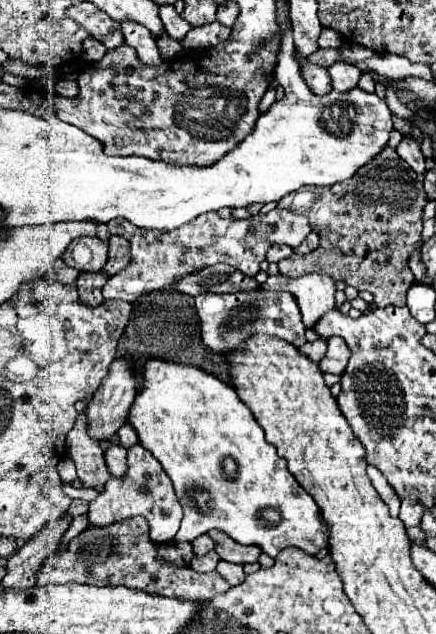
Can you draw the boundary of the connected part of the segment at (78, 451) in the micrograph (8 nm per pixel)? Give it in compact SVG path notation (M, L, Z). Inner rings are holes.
M81 412L73 430L67 434L69 454L77 466L77 476L83 480L85 488L99 488L109 480L109 470L105 464L103 448L95 438L91 438L87 428L87 416Z

